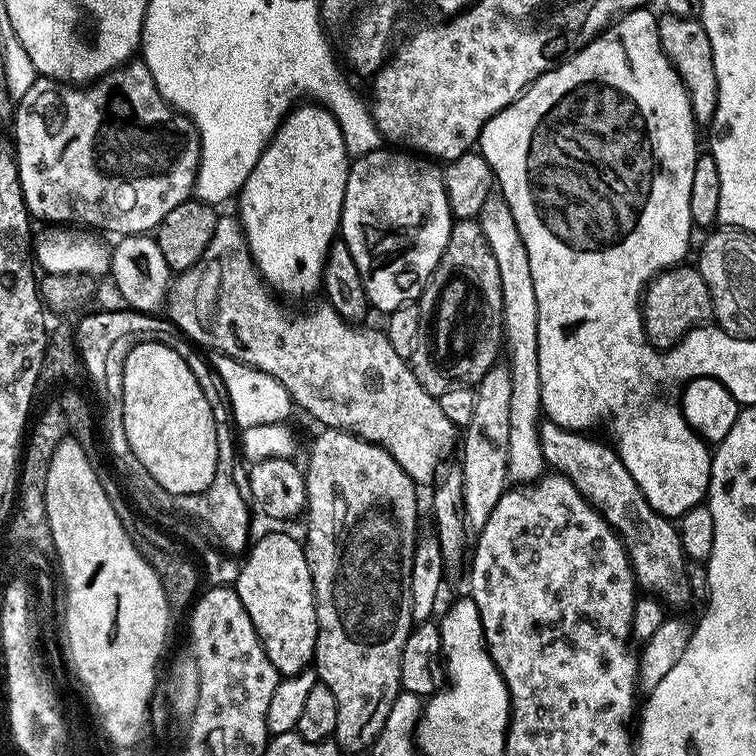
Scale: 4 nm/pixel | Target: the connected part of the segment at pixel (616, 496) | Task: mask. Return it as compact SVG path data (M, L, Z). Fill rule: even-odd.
M545 419L540 427L540 445L544 455L544 463L553 473L562 475L577 488L593 508L606 518L606 522L619 534L621 540L628 547L628 557L632 559L632 572L636 575L637 585L645 593L659 596L665 605L684 604L693 599L690 586L687 582L687 574L684 569L686 557L682 550L679 527L669 517L658 514L646 502L638 482L630 478L630 470L622 462L622 458L616 452L611 443L603 444L600 440L591 440L591 435L571 431L558 426L553 420Z

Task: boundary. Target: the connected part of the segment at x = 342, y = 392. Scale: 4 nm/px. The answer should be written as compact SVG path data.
M221 215L214 226L214 238L210 238L200 261L173 279L166 297L166 316L201 349L212 348L213 353L229 356L272 375L289 392L293 405L309 412L320 426L352 432L384 448L417 485L431 485L437 479L436 471L444 455L452 447L457 447L458 428L446 418L446 414L442 414L439 399L422 390L418 378L414 378L411 363L398 358L383 331L360 328L364 326L343 320L326 302L312 304L305 312L291 312L279 302L252 261L239 219L235 215Z

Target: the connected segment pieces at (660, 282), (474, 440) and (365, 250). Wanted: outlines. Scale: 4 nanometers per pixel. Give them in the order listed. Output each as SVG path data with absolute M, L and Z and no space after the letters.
M677 266L659 272L649 282L642 297L644 330L648 334L648 343L655 348L673 348L691 328L699 328L713 319L710 290L702 278L699 267L688 267Z
M493 365L476 386L475 410L462 434L464 519L469 531L478 532L508 488L511 383L507 365Z
M381 146L375 152L351 161L339 235L350 246L350 254L354 254L364 293L375 311L377 308L381 314L387 314L398 310L398 306L419 301L421 292L442 258L442 250L446 250L453 223L454 217L444 189L443 171L431 159Z

